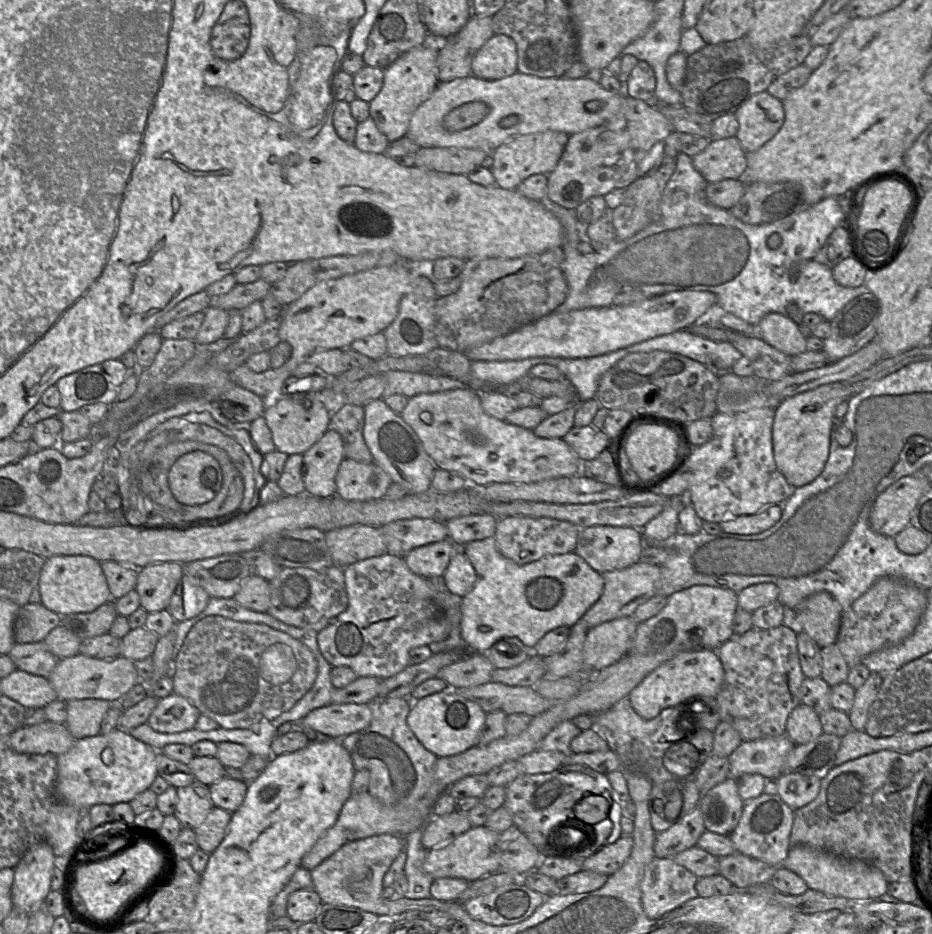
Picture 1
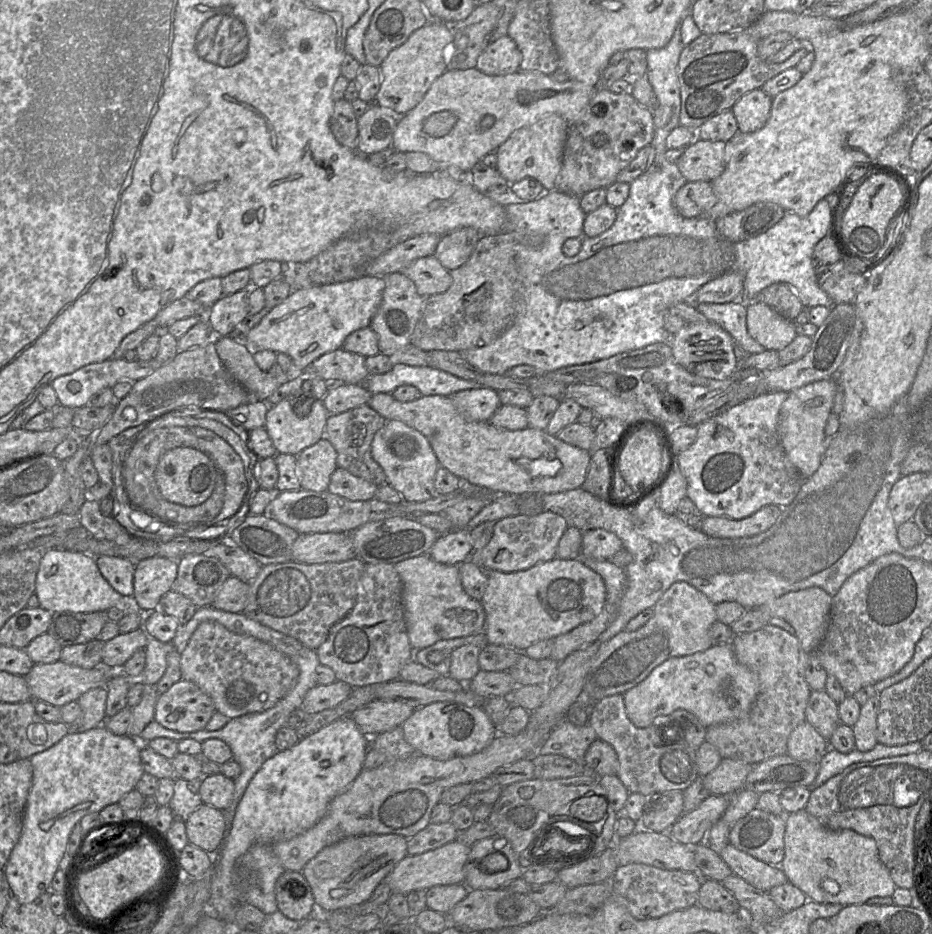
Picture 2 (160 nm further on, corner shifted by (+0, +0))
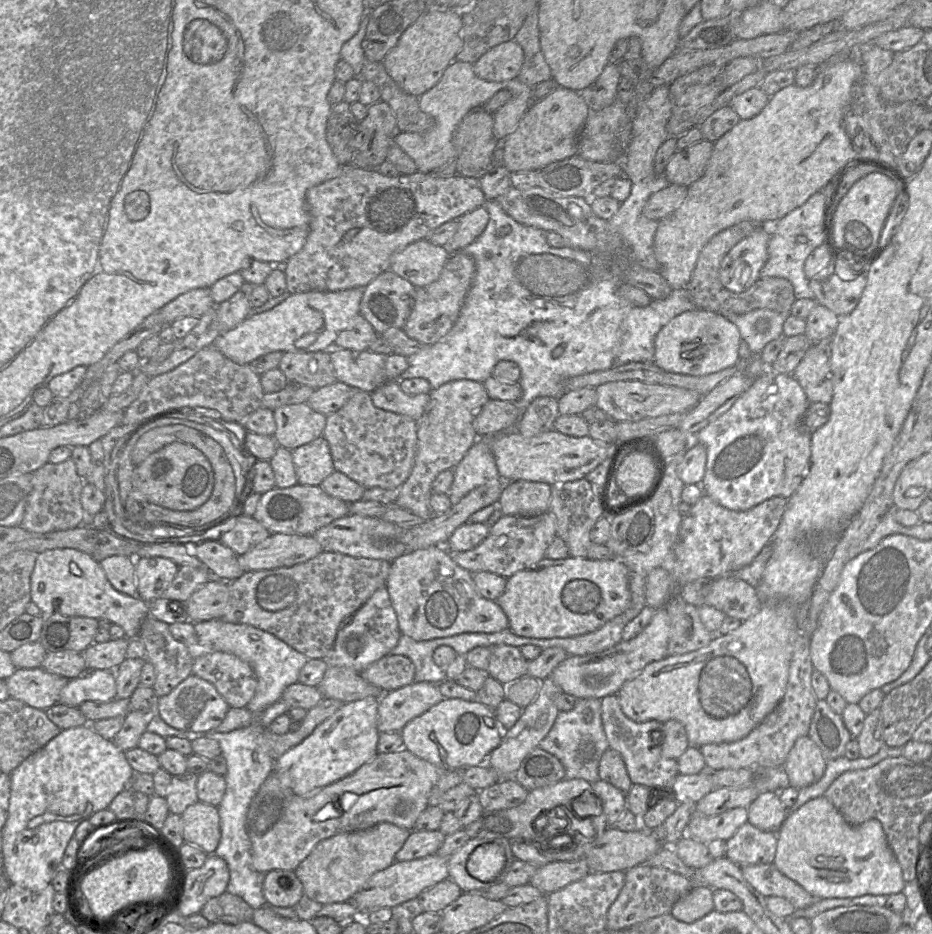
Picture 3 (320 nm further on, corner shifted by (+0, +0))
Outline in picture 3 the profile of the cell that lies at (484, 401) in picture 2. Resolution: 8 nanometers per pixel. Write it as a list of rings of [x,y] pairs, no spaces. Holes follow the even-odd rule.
[[[467,379],[447,382],[432,389],[429,396],[429,404],[417,421],[417,449],[414,465],[407,480],[397,490],[394,502],[396,506],[412,512],[424,521],[434,516],[430,505],[434,479],[445,470],[454,470],[471,449],[478,439],[473,428],[473,420],[490,399],[483,383]]]

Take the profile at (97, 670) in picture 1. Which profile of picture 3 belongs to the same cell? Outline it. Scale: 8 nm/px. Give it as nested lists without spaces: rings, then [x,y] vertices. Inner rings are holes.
[[[39,667],[17,669],[5,681],[11,698],[47,710],[59,702],[60,692],[68,680]]]

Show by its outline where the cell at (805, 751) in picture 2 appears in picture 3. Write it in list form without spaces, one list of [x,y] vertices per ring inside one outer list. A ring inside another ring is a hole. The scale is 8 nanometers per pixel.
[[[808,735],[798,738],[784,763],[790,786],[801,789],[818,782],[826,762],[821,749]]]

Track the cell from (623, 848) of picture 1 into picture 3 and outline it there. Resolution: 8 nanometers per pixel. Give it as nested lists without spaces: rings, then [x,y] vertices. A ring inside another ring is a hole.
[[[585,859],[576,861],[550,862],[538,866],[530,884],[544,895],[558,891],[590,873]]]

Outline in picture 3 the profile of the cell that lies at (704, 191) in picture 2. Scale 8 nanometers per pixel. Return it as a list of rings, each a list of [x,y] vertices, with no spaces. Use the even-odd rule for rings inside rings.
[[[669,184],[649,197],[643,208],[643,214],[649,219],[659,221],[673,213],[686,199],[687,194],[688,187]]]

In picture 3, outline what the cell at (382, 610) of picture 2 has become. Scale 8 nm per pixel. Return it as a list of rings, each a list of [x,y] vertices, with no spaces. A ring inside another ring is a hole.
[[[386,587],[374,594],[338,629],[328,665],[345,667],[360,673],[370,664],[389,655],[400,638],[398,621]]]

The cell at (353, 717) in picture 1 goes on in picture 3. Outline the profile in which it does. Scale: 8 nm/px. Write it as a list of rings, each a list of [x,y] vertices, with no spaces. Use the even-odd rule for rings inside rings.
[[[412,682],[384,693],[378,700],[379,733],[400,732],[412,719],[444,699],[438,687],[429,682]]]

